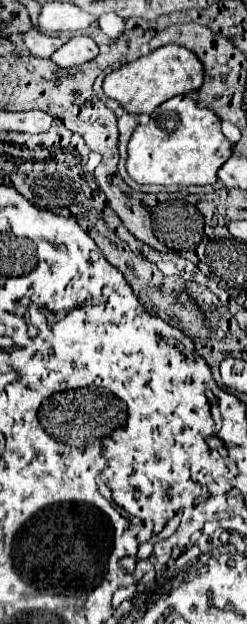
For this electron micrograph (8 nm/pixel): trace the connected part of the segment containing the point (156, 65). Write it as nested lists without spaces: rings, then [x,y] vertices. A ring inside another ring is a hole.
[[[165,44],[153,50],[151,54],[141,56],[131,64],[123,64],[121,68],[107,74],[103,82],[103,90],[109,98],[117,100],[127,112],[151,114],[159,104],[163,104],[169,98],[199,90],[203,84],[203,76],[205,76],[205,68],[191,50],[177,44]]]

